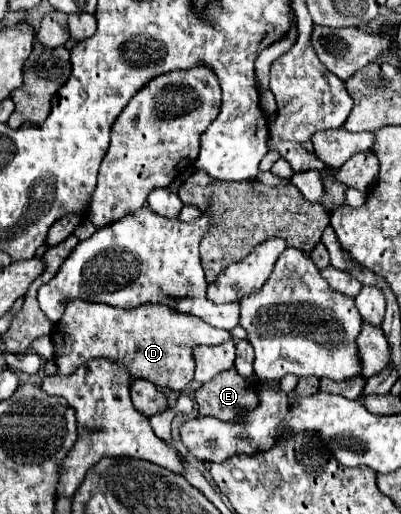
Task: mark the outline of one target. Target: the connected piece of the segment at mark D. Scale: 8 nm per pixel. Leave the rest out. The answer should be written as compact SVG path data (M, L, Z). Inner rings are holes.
M70 300L62 320L52 330L54 362L58 374L72 374L82 362L94 356L118 358L130 368L134 378L146 378L160 388L182 392L194 378L192 348L200 344L222 344L232 340L228 330L214 328L192 314L178 314L166 306L136 306L134 310L118 310L114 306Z

